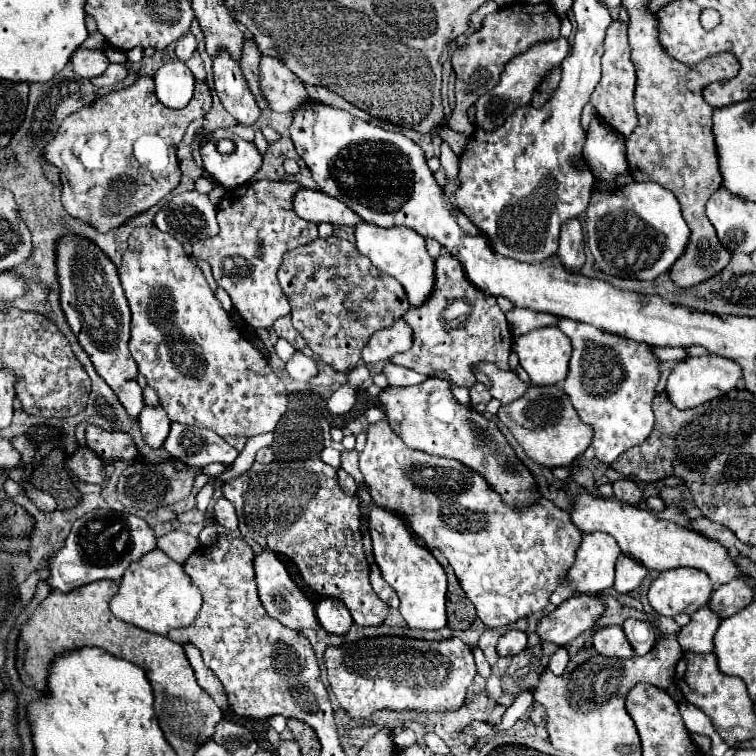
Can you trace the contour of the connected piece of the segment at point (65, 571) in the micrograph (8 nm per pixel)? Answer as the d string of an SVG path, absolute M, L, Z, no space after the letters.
M91 510L83 518L75 520L65 546L49 558L49 590L71 592L95 580L117 580L129 568L131 562L139 560L143 554L155 550L155 536L151 526L137 518L113 510Z

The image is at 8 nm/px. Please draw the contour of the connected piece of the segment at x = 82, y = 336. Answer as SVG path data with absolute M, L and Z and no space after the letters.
M65 234L55 242L55 266L57 266L57 280L61 286L59 294L61 310L67 318L71 332L77 336L81 348L91 358L99 376L113 388L121 404L127 408L127 412L133 418L137 418L145 402L141 396L141 386L135 380L137 364L127 348L131 312L115 264L89 238L85 236L81 238L77 234Z

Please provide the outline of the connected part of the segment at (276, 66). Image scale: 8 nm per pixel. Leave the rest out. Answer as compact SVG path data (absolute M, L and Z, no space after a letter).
M261 56L259 86L269 110L275 112L293 112L309 98L303 82L273 56Z

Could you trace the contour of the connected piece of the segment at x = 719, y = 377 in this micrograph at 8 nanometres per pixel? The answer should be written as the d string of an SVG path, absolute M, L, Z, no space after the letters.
M705 354L705 356L699 356L699 358L687 358L685 362L679 362L671 370L665 390L669 394L669 400L677 408L687 410L687 408L697 408L705 402L711 402L713 398L729 394L731 390L737 388L737 382L741 378L743 378L743 370L737 362L733 362L731 358L717 356L717 354Z

